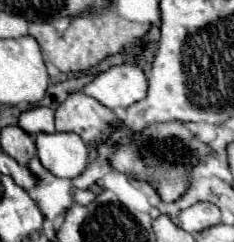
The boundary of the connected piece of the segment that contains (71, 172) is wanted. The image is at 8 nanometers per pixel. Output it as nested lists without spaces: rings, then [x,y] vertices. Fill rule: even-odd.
[[[38,133],[38,159],[56,177],[74,179],[88,165],[88,147],[76,133]]]

